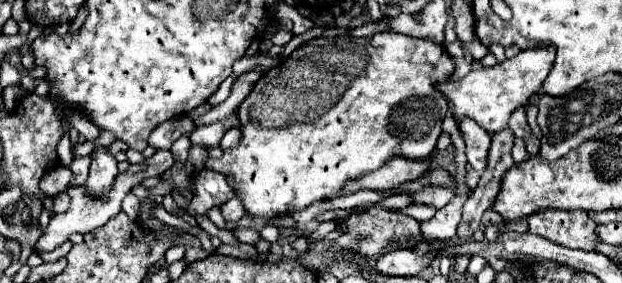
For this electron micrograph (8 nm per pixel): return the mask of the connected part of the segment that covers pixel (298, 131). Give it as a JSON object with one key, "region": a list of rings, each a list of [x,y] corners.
{"region":[[[391,31],[361,39],[347,35],[311,39],[253,85],[251,93],[239,105],[239,121],[243,127],[239,147],[225,151],[221,159],[209,159],[205,167],[223,175],[235,175],[237,197],[251,215],[271,219],[291,209],[305,209],[325,199],[325,195],[333,195],[345,179],[357,179],[361,173],[375,171],[395,155],[427,159],[437,145],[441,119],[447,113],[447,101],[437,91],[437,83],[447,81],[453,69],[455,63],[447,49],[429,39]]]}

